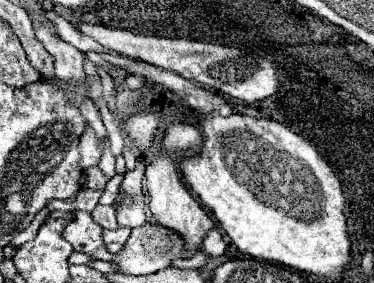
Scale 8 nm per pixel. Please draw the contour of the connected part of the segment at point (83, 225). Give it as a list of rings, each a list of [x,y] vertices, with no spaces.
[[[74,211],[75,220],[68,224],[64,230],[64,238],[76,251],[88,253],[102,261],[112,261],[116,255],[112,255],[106,249],[106,243],[102,241],[102,227],[96,225],[90,217],[90,213]]]

